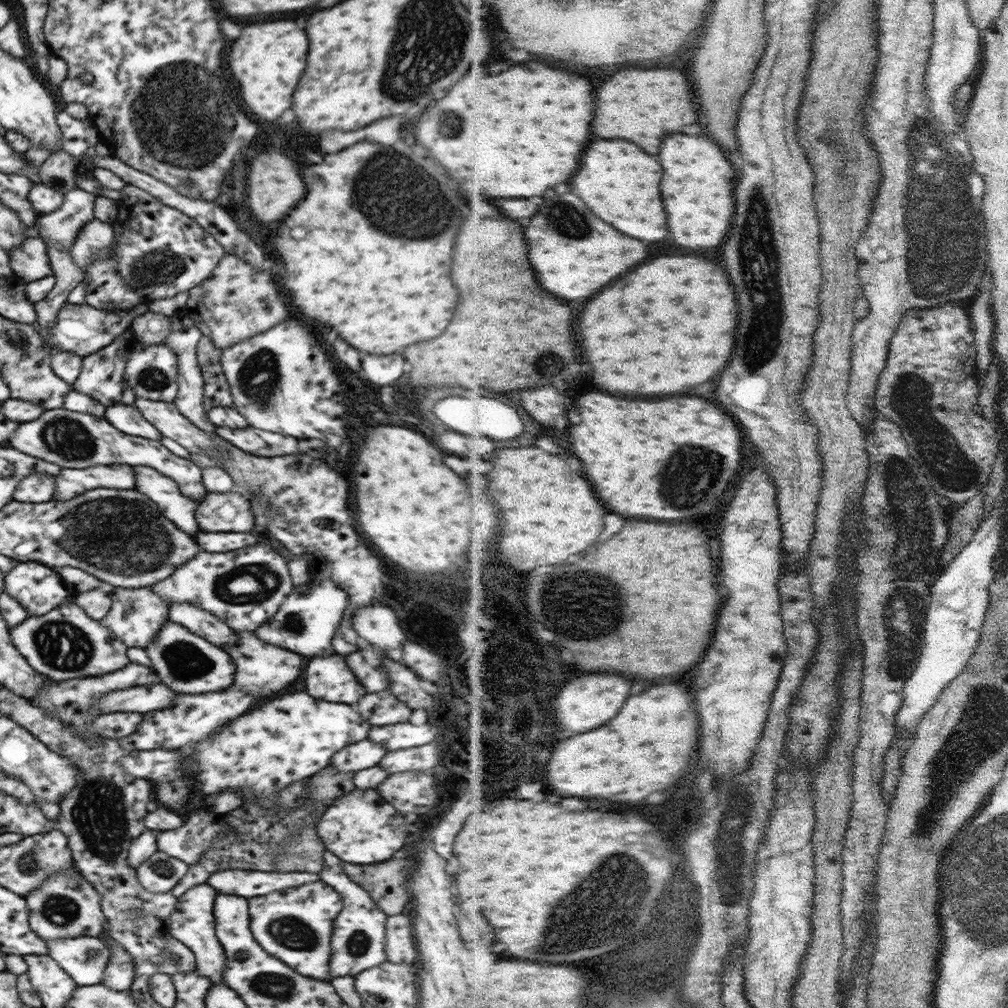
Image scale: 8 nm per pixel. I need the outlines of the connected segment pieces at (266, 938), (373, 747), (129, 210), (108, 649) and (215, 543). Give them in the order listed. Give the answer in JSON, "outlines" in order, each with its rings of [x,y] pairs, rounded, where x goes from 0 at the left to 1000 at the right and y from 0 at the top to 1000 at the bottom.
{"outlines":[[[[317,873],[247,891],[246,897],[248,924],[266,946],[300,968],[323,974],[329,972],[326,968],[327,939],[332,911],[340,900],[337,887]]],[[[359,734],[359,736],[343,740],[330,748],[324,756],[324,760],[328,760],[335,766],[352,767],[361,762],[367,762],[367,760],[373,760],[381,748],[383,748],[383,744],[379,740],[375,740],[367,734]]],[[[126,184],[120,189],[121,194],[115,199],[116,215],[110,222],[116,269],[120,279],[140,296],[140,301],[188,289],[208,274],[224,252],[222,245],[192,215],[161,202],[145,188]]],[[[63,597],[42,611],[29,611],[22,619],[10,623],[9,628],[13,641],[28,660],[52,676],[97,672],[129,659],[127,642],[75,598]]],[[[196,528],[194,538],[204,548],[228,548],[254,540],[254,532],[244,528]]]]}

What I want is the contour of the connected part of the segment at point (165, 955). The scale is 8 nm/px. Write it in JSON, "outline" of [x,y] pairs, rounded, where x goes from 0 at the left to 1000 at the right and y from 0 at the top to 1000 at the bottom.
{"outline":[[[171,930],[158,946],[158,964],[168,967],[193,962],[193,946],[184,937]]]}

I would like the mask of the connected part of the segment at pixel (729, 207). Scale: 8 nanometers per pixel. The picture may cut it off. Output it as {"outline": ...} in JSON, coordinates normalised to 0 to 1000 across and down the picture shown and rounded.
{"outline":[[[667,133],[657,147],[657,163],[661,165],[657,188],[671,240],[681,246],[714,244],[722,236],[732,206],[732,173],[716,145],[698,135]]]}

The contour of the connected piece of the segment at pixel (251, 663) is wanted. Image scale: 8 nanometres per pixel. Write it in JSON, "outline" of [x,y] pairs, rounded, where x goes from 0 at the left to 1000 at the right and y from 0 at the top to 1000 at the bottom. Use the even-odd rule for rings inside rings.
{"outline":[[[236,627],[236,631],[238,631],[236,635],[238,639],[226,645],[230,655],[234,657],[234,673],[232,673],[234,677],[230,679],[230,683],[240,685],[249,690],[272,690],[284,685],[298,671],[300,667],[298,663],[302,657],[298,649],[272,643],[272,641],[264,641],[250,627]]]}

